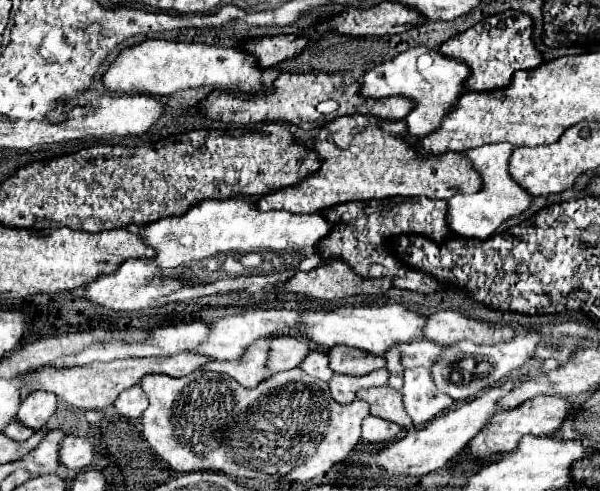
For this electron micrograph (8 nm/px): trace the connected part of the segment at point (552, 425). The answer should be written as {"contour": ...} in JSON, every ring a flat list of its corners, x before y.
{"contour":[[538,396,538,398,526,400,524,404,512,410,498,412,498,416,494,416,494,420,490,420,490,424,468,444,468,450,474,458,486,458,496,452,512,452,514,448,518,448,518,442,526,434,544,436,544,434,558,432,562,424,572,416,572,412,574,412,574,404,562,396]]}

